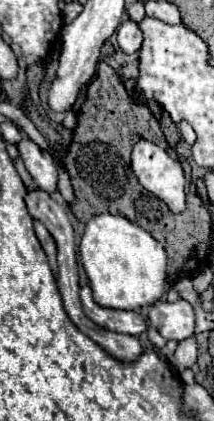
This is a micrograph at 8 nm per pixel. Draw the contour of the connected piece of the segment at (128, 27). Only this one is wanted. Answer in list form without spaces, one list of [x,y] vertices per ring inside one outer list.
[[[126,21],[118,27],[116,31],[116,39],[118,39],[118,47],[126,53],[126,55],[132,55],[140,49],[140,29],[138,29],[138,23],[134,21]]]

